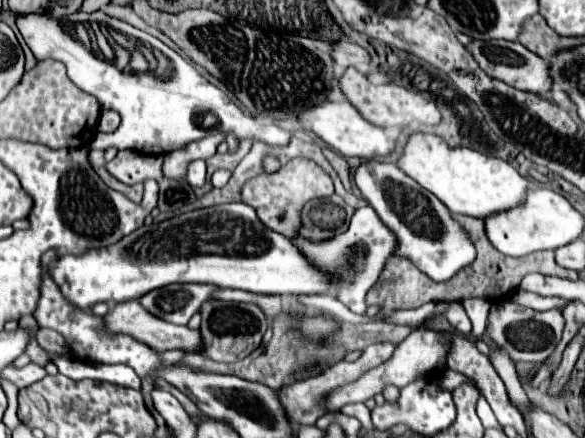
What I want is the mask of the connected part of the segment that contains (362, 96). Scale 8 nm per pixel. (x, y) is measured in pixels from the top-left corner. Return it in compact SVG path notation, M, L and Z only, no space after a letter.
M348 68L340 78L338 78L338 86L342 90L342 94L350 100L350 104L362 114L362 118L366 118L370 124L374 126L408 126L410 122L420 122L420 124L438 124L440 122L440 112L436 110L436 102L426 100L424 96L410 92L402 86L396 84L370 84L368 78L358 72L356 68Z

